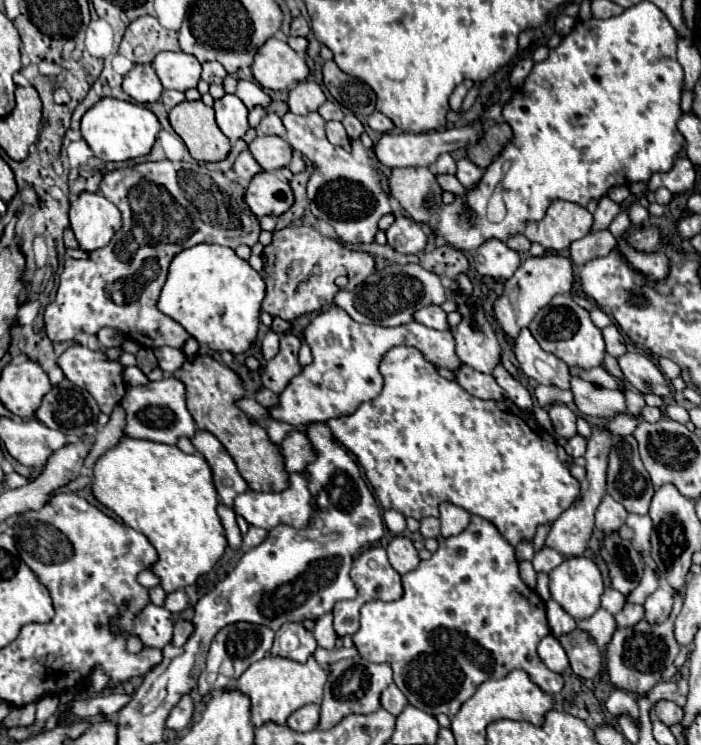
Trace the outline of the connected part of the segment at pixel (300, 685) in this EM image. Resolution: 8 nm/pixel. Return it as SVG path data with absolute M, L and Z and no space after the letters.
M267 655L265 659L249 665L247 671L231 687L227 687L227 691L235 689L249 697L253 727L261 727L269 721L285 725L287 717L299 707L307 703L321 703L325 681L327 681L327 667L317 665L313 657L309 657L307 663L295 663L285 657Z

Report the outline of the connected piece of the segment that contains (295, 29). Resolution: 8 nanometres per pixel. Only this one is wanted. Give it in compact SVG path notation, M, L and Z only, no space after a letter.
M299 15L291 21L291 35L295 37L305 37L309 33L309 23Z

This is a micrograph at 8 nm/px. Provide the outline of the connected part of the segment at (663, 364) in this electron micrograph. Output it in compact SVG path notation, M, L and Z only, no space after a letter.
M660 357L658 359L658 366L669 380L681 374L680 367L675 362L671 361L671 359Z

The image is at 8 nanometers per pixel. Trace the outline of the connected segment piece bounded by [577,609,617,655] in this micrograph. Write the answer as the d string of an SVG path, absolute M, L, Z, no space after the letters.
M599 609L589 619L581 619L577 627L581 627L581 631L585 631L589 639L593 639L593 643L597 643L601 655L605 655L605 647L609 647L609 635L613 635L613 631L617 629L615 617L605 609Z

